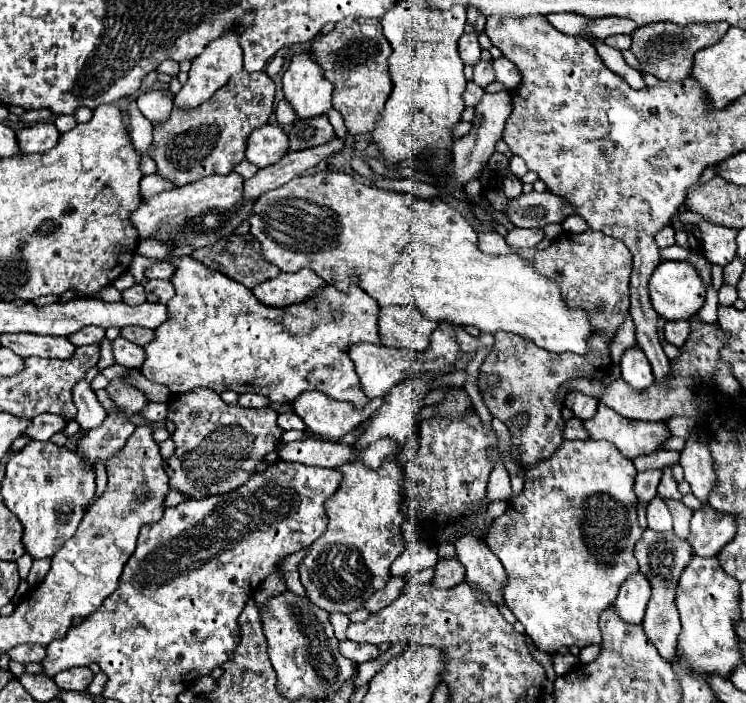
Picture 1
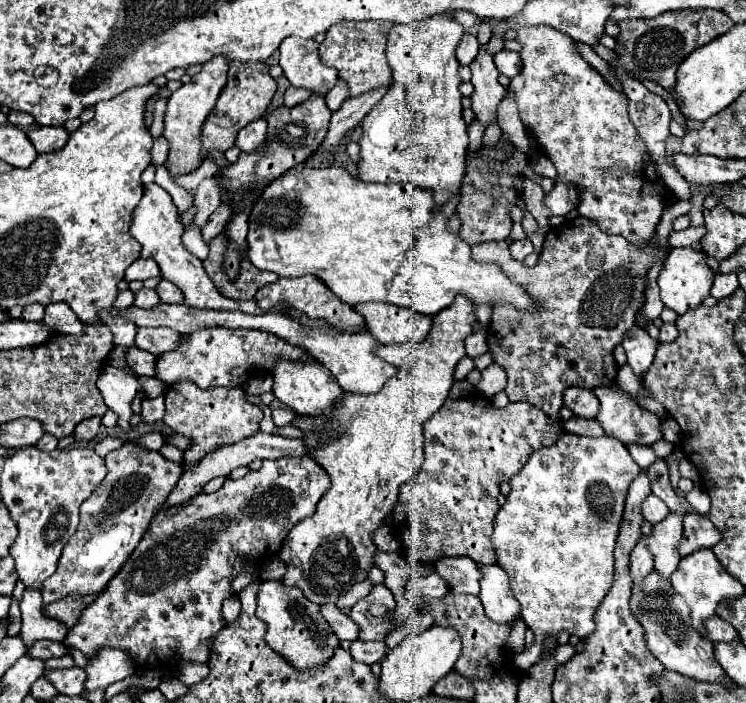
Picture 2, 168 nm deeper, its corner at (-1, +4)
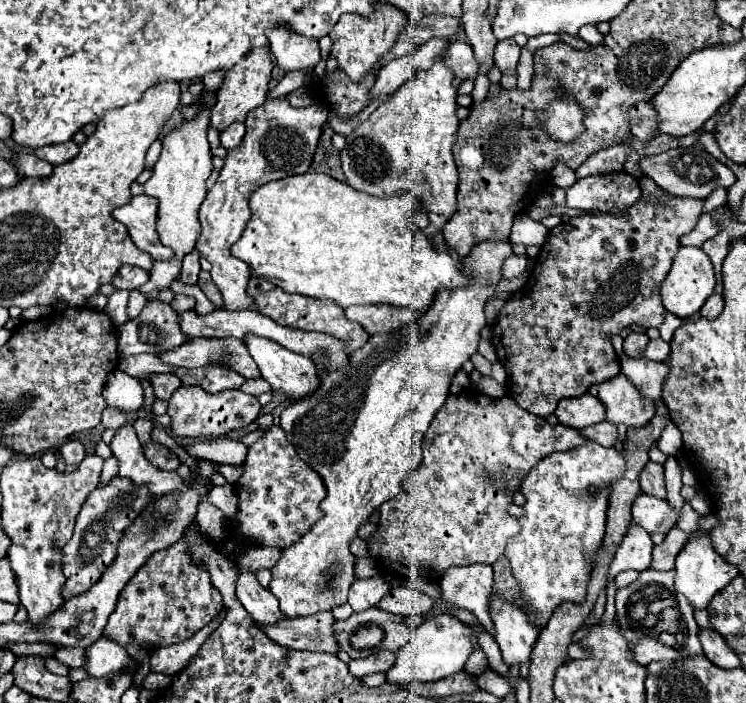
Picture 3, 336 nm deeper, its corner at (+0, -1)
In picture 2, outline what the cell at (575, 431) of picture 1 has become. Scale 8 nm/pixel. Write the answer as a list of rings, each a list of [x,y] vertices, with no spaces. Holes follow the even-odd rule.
[[[572,416],[570,420],[562,422],[562,428],[570,434],[578,434],[578,436],[602,436],[604,430],[598,426],[596,420],[586,420],[580,416]]]

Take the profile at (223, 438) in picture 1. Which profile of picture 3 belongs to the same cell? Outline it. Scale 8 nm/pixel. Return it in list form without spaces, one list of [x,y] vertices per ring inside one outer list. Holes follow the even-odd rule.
[[[181,387],[181,391],[177,391],[177,395],[173,395],[173,399],[169,399],[169,411],[167,411],[173,419],[171,429],[177,437],[221,437],[227,435],[231,431],[243,429],[249,423],[253,423],[259,413],[261,413],[261,405],[257,401],[257,397],[243,393],[241,389],[233,389],[233,391],[221,391],[221,393],[207,393],[201,387]]]

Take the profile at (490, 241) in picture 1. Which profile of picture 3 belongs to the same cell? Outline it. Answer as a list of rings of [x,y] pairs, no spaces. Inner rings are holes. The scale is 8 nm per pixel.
[[[641,177],[639,183],[641,199],[625,213],[585,213],[571,217],[567,223],[551,229],[547,241],[541,245],[535,269],[523,289],[527,305],[503,305],[497,323],[493,325],[491,343],[509,375],[509,395],[517,401],[519,407],[533,415],[547,417],[555,411],[561,399],[583,395],[591,385],[619,375],[619,361],[607,335],[617,335],[623,327],[629,325],[643,325],[645,329],[659,327],[665,319],[667,309],[663,307],[659,295],[661,283],[671,269],[673,257],[677,255],[679,237],[697,225],[703,213],[703,199],[669,195],[645,177]],[[605,241],[613,243],[615,253],[607,253],[603,249]]]

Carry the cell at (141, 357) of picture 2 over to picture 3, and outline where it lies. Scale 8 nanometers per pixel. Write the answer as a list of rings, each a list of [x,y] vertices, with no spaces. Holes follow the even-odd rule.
[[[161,373],[161,375],[151,375],[151,385],[155,389],[155,397],[157,399],[165,399],[169,401],[171,395],[183,385],[179,377],[169,375],[169,373]]]

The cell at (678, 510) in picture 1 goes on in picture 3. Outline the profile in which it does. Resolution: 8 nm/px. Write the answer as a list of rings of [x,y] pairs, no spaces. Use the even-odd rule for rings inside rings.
[[[649,461],[641,471],[641,491],[665,499],[665,479],[663,479],[663,465]]]

